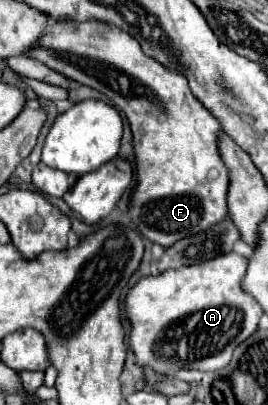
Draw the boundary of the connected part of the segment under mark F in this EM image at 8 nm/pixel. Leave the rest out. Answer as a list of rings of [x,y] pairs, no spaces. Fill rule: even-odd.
[[[50,19],[44,35],[26,55],[62,73],[66,79],[100,91],[126,115],[134,135],[138,169],[128,213],[142,237],[170,247],[226,219],[230,173],[218,151],[222,125],[192,95],[184,75],[144,55],[138,41],[126,31],[94,19],[84,23]]]

